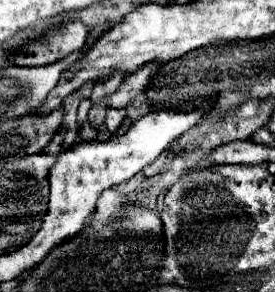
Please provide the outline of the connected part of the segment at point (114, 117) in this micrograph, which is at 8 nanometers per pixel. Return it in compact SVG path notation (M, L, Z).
M107 109L107 115L105 115L105 129L107 131L115 131L119 125L121 125L121 121L123 121L123 117L125 117L125 109Z

